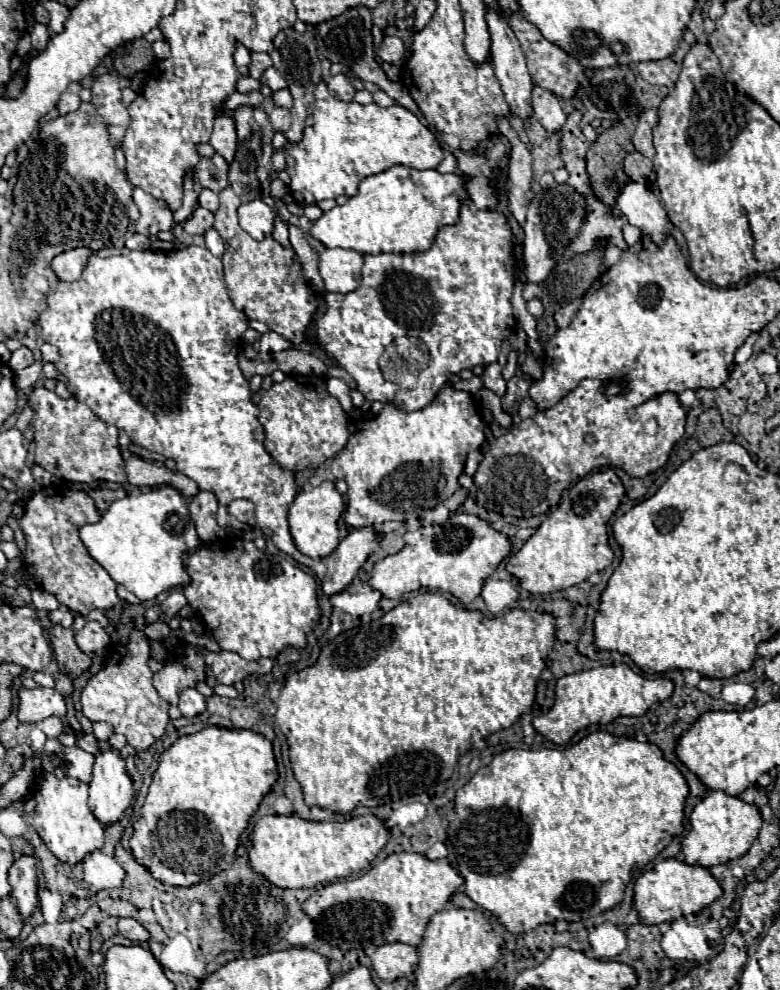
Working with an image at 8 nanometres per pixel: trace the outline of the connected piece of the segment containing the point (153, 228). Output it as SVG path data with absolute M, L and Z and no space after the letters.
M138 187L134 189L134 203L140 209L140 219L136 221L136 231L154 237L158 231L170 231L174 225L174 217L166 201L152 197L150 193L138 193Z

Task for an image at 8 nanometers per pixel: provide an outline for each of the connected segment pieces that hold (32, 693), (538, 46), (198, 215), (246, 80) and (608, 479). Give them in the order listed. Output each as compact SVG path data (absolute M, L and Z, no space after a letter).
M22 687L18 691L18 721L20 723L38 723L52 715L58 715L58 717L66 715L64 697L56 689Z
M506 13L506 19L508 19L510 27L514 29L518 41L520 41L520 45L522 45L522 51L524 51L524 55L526 55L526 61L528 61L528 69L530 69L532 79L534 79L540 87L544 87L544 89L548 89L548 91L552 91L552 93L556 93L556 95L560 95L560 97L566 97L566 99L572 97L574 91L576 91L576 87L578 87L578 83L584 79L584 69L582 69L582 65L580 65L574 57L568 57L560 47L556 47L556 45L552 45L550 41L546 41L546 39L542 37L542 33L540 33L532 23L528 23L528 21L524 19L522 13L514 13L514 15L508 15L508 13Z
M198 207L198 209L182 223L184 231L190 233L190 235L204 235L212 225L214 225L214 215L212 215L208 209L204 209L204 207Z
M240 75L236 89L238 89L238 93L258 91L258 89L260 89L260 81L258 81L258 79L252 79L252 77L246 77L246 75Z
M612 469L582 477L572 489L564 491L562 501L548 513L538 529L527 527L518 530L517 537L524 541L530 539L508 559L506 571L518 579L524 591L538 595L568 589L602 571L614 559L614 553L608 547L606 525L622 497L624 487Z

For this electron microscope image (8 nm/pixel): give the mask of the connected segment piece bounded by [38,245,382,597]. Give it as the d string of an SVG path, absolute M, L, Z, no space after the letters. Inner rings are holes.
M188 245L188 247L182 247L182 249L174 251L174 253L160 253L160 251L152 251L152 249L148 249L148 251L130 251L128 255L118 255L118 257L108 257L108 259L102 259L96 253L92 253L90 259L88 259L86 269L84 269L84 273L82 273L82 277L78 281L72 281L72 283L60 281L56 293L48 295L48 309L40 315L38 325L40 325L40 331L42 331L42 339L60 349L60 361L56 363L56 369L66 377L68 385L70 383L74 385L78 401L84 401L94 411L94 415L100 417L102 421L112 423L118 429L124 429L128 433L128 437L132 439L132 443L136 443L136 445L140 445L140 447L144 447L148 451L160 453L164 457L168 457L168 459L174 459L176 465L178 465L178 471L182 475L194 479L202 491L212 491L218 497L220 505L230 505L236 499L250 499L256 505L256 523L258 523L258 527L260 529L264 529L264 527L272 529L274 531L274 535L272 535L274 545L280 551L288 553L294 561L310 567L316 573L316 577L320 579L324 595L332 597L336 593L342 593L348 587L348 583L352 583L352 579L356 577L358 569L368 559L368 555L374 553L380 547L382 537L372 527L350 529L350 533L344 539L340 539L338 547L328 557L322 557L322 559L306 557L294 547L292 535L288 533L286 515L288 515L290 503L296 497L296 481L294 481L292 471L280 469L274 463L274 459L266 453L266 449L264 449L264 427L258 423L258 407L252 403L252 393L250 393L248 381L244 379L242 371L238 369L238 351L240 351L240 345L242 345L242 333L248 329L248 317L232 305L232 301L228 297L226 283L224 283L222 259L212 255L206 247Z

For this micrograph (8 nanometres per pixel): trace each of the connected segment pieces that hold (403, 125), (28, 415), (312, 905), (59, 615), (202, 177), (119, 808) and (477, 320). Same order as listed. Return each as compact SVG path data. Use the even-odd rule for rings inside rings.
M324 81L316 85L314 93L314 125L304 129L304 137L296 145L284 147L286 173L290 175L290 195L302 207L316 205L324 199L338 195L352 197L364 177L386 171L394 165L410 169L436 169L444 159L436 137L400 105L378 107L376 103L358 105L356 101L344 103L328 93Z
M26 405L20 415L18 415L18 421L16 421L16 427L22 431L22 435L32 441L34 437L34 429L32 429L32 417L34 417L34 409L30 405Z
M402 851L402 853L388 855L384 861L376 863L370 871L366 871L362 877L324 885L302 903L302 911L314 921L316 935L324 939L328 945L338 947L342 951L368 949L368 947L378 947L378 945L386 945L394 941L416 947L422 941L422 933L430 917L446 907L446 903L450 901L450 895L462 883L464 881L460 881L460 875L456 873L456 869L448 865L446 859L430 861L424 855Z
M60 607L56 611L50 611L48 617L50 617L52 623L58 623L62 627L72 627L72 621L74 621L74 615L66 607Z
M214 153L212 157L202 157L196 165L196 175L202 187L220 193L228 187L228 169L230 165L224 161L222 155Z
M108 747L96 755L90 781L90 809L104 825L120 821L134 797L132 779L126 771L124 757Z
M468 199L462 201L462 209L460 209L460 219L454 225L442 225L436 239L432 243L432 247L428 251L422 253L410 253L406 255L394 255L394 253L380 253L380 255L364 255L364 267L362 267L362 283L356 291L348 293L348 295L340 295L340 293L326 293L324 301L326 301L326 311L316 319L316 331L318 331L318 343L354 377L354 381L358 383L358 391L368 399L368 401L382 401L382 403L392 403L394 407L402 409L402 411L416 411L416 409L424 409L426 405L432 403L434 395L438 393L438 389L444 387L444 383L448 381L450 375L460 373L462 369L472 369L476 365L480 367L488 367L490 363L496 363L502 341L508 339L514 331L516 331L516 319L512 313L512 291L514 291L514 243L512 243L514 235L510 231L508 219L504 213L500 211L480 211L474 205L470 205Z

